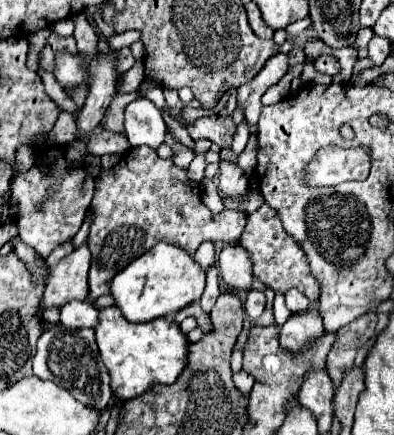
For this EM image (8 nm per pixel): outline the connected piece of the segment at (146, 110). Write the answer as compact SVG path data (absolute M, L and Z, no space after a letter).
M148 98L132 100L124 110L124 128L132 146L152 146L154 150L164 142L166 124L160 110Z

